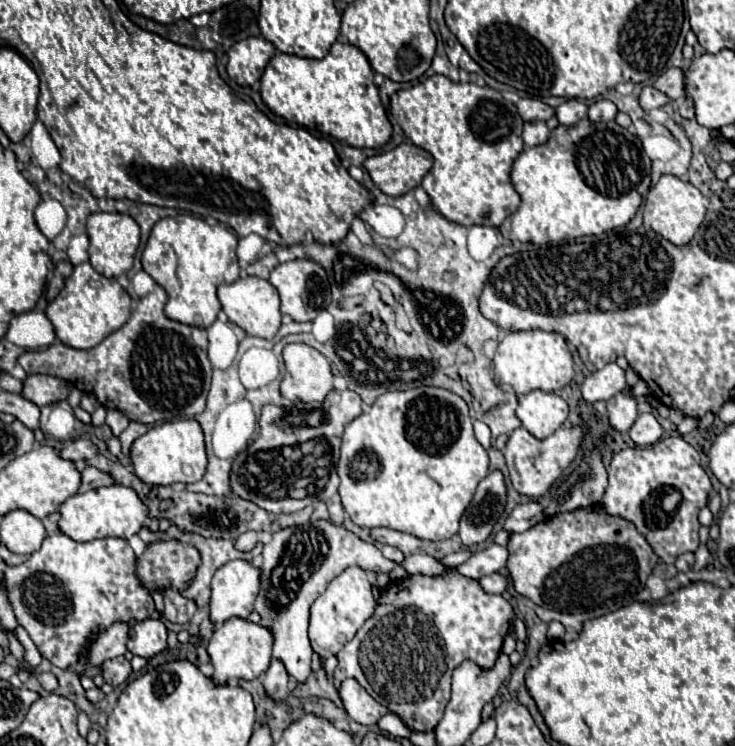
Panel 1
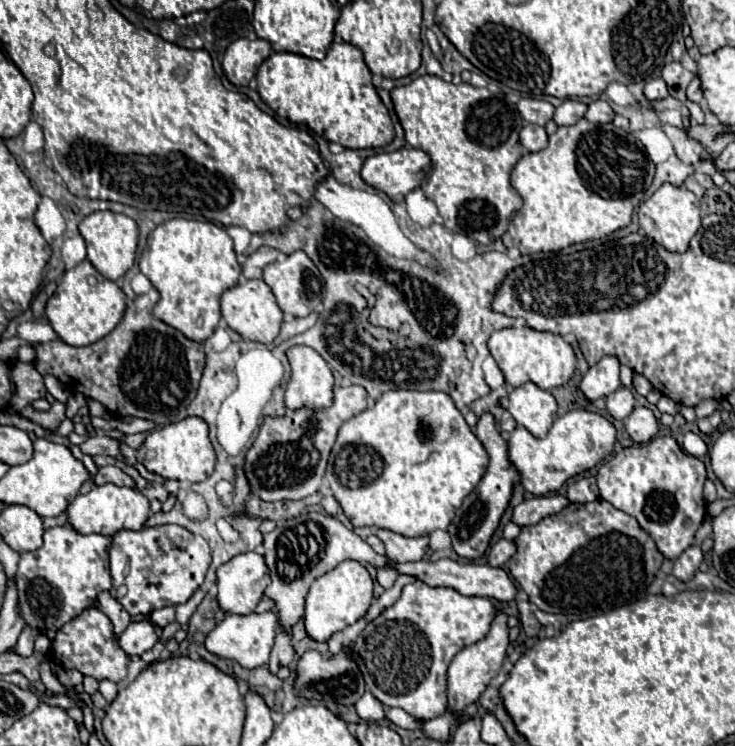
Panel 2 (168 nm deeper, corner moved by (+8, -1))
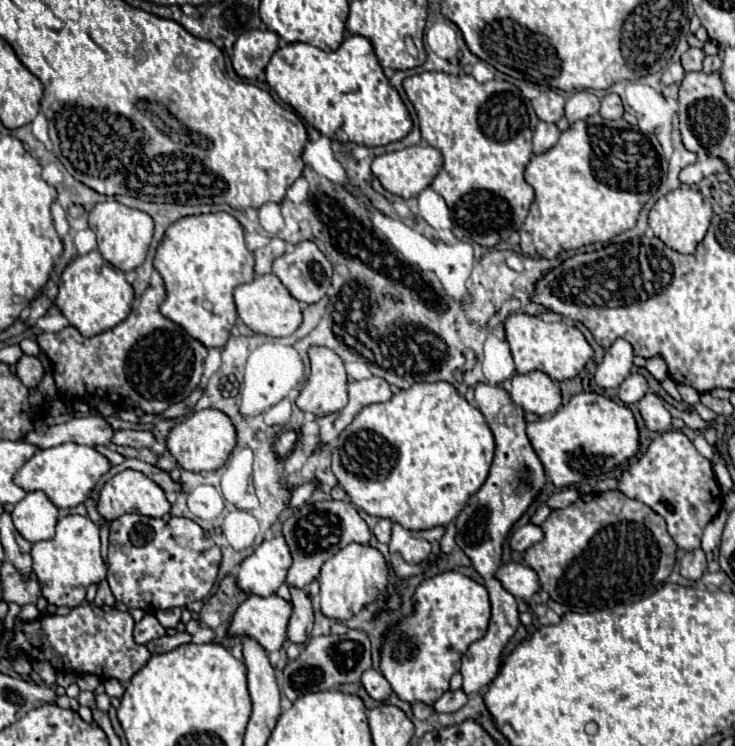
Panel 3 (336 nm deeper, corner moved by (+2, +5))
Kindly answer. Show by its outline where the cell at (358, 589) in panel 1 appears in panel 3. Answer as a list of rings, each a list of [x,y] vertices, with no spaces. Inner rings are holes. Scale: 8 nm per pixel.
[[[349,543],[321,567],[321,611],[331,619],[351,619],[365,605],[377,601],[389,585],[389,569],[379,549],[361,543]]]

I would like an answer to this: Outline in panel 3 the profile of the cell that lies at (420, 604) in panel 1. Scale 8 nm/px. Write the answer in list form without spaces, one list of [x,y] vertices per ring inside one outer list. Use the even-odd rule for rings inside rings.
[[[459,571],[423,581],[415,591],[415,613],[387,631],[381,649],[383,677],[399,699],[433,705],[449,689],[449,679],[459,671],[467,647],[487,631],[489,619],[491,603],[485,585]]]

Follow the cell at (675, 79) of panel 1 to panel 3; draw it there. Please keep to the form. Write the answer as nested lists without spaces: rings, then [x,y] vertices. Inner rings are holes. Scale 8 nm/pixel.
[[[691,47],[689,51],[685,51],[685,53],[681,55],[681,65],[683,65],[685,71],[701,71],[701,67],[703,67],[703,59],[705,59],[703,49]]]

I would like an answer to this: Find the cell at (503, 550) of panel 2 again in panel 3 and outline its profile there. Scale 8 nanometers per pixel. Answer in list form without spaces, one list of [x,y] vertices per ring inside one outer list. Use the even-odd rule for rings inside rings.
[[[529,523],[529,525],[519,527],[519,529],[511,535],[509,545],[511,545],[513,551],[527,551],[527,549],[533,547],[535,543],[539,543],[541,539],[543,539],[543,529],[541,529],[539,525]]]

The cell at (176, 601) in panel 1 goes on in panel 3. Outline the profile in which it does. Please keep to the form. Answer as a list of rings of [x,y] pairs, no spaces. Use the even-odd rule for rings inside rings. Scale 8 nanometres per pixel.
[[[173,607],[173,609],[165,609],[157,613],[157,619],[163,627],[177,627],[177,623],[181,621],[181,609]]]

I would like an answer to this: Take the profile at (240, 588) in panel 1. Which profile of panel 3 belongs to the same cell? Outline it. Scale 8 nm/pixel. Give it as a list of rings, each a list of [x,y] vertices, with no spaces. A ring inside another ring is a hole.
[[[283,535],[263,541],[257,551],[241,563],[237,585],[247,593],[267,597],[285,581],[291,561],[291,551]]]

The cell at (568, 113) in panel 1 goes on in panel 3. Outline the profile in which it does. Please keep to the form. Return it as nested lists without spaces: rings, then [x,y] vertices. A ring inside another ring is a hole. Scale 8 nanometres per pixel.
[[[577,91],[575,95],[571,95],[567,99],[565,117],[569,123],[575,123],[579,119],[587,119],[599,111],[599,105],[601,105],[601,101],[597,95],[587,93],[587,91]]]

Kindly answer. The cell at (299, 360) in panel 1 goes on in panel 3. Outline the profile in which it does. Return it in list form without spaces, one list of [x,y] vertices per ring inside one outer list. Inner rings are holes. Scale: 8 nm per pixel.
[[[311,347],[311,375],[297,397],[303,413],[317,417],[335,413],[347,405],[347,373],[341,357],[327,347]]]

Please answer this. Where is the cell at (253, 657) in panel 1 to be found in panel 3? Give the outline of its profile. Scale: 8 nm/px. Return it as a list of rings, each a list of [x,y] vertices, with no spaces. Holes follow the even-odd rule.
[[[251,593],[247,601],[243,601],[235,611],[229,633],[231,635],[247,633],[271,653],[283,647],[291,613],[293,613],[291,601],[285,601],[279,595],[259,597]]]

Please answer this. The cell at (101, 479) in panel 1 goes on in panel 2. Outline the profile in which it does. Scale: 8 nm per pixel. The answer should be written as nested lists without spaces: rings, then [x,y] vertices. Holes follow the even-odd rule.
[[[99,467],[95,477],[93,477],[95,485],[103,485],[103,483],[113,483],[113,485],[121,485],[121,487],[133,487],[133,481],[129,479],[129,475],[125,475],[119,467]]]

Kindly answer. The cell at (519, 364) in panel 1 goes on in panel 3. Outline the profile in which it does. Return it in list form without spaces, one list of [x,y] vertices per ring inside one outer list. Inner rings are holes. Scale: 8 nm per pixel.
[[[515,313],[509,315],[505,323],[505,333],[519,373],[529,373],[533,369],[539,369],[547,373],[553,381],[565,381],[577,377],[579,371],[585,367],[585,363],[593,357],[591,345],[587,343],[583,333],[573,325],[547,323],[527,313]]]

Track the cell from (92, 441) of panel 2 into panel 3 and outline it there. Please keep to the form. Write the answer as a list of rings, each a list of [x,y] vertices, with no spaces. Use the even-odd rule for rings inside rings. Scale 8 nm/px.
[[[125,429],[125,431],[115,433],[113,443],[141,449],[141,447],[151,447],[155,443],[155,435],[151,431],[145,431],[145,429]]]

